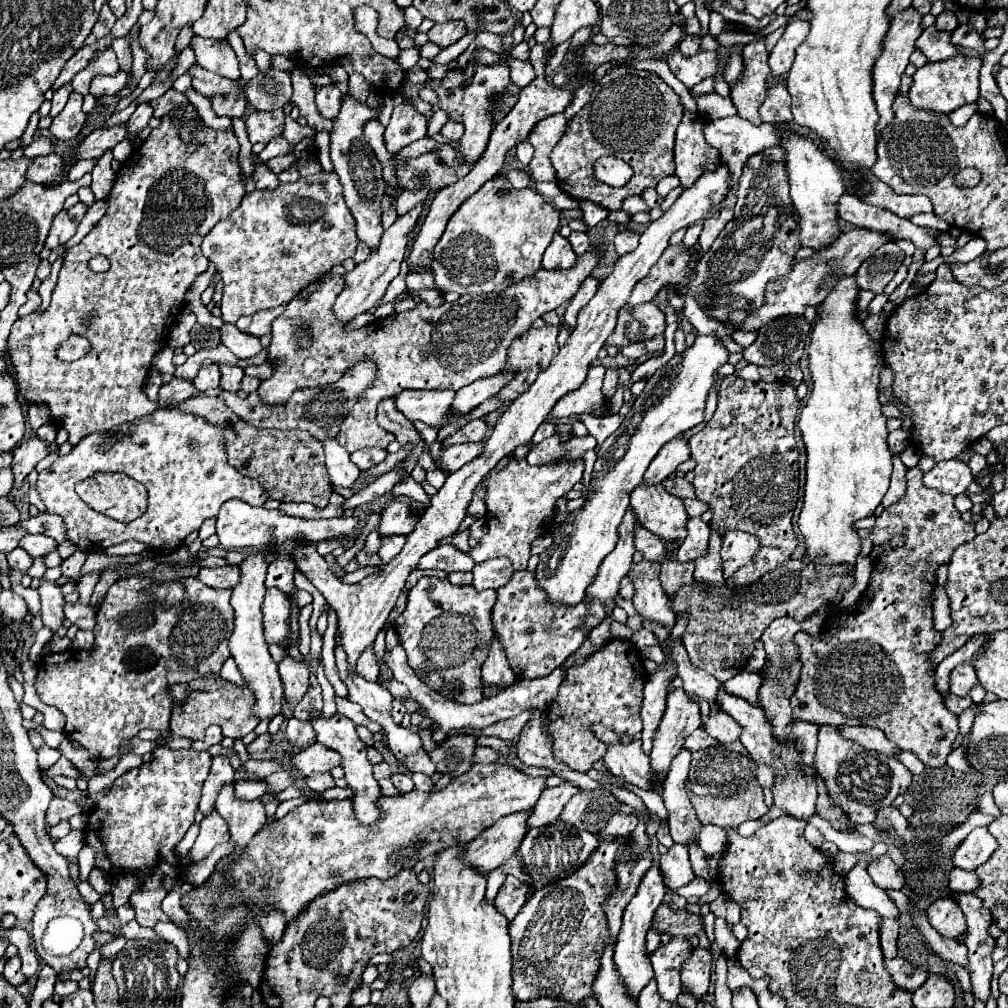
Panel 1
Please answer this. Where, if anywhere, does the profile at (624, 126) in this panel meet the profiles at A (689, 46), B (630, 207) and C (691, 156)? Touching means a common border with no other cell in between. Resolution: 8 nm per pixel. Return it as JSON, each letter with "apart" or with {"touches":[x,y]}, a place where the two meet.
{"A":"apart","B":{"touches":[627,197]},"C":{"touches":[674,142]}}

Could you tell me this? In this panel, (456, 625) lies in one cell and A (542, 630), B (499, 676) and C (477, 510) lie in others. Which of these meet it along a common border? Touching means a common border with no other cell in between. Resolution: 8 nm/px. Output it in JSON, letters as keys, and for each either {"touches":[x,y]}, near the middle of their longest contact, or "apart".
{"A":{"touches":[491,612]},"B":{"touches":[486,657]},"C":"apart"}

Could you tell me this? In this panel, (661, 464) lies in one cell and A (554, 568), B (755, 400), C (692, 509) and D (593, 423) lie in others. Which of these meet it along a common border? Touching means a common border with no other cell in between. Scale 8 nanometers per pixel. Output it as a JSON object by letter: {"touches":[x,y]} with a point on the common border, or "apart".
{"A":{"touches":[658,453]},"B":{"touches":[688,447]},"C":"apart","D":"apart"}

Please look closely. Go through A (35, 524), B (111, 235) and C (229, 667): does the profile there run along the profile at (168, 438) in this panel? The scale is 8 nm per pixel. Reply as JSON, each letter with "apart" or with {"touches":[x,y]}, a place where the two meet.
{"A":{"touches":[62,521]},"B":{"touches":[114,426]},"C":"apart"}

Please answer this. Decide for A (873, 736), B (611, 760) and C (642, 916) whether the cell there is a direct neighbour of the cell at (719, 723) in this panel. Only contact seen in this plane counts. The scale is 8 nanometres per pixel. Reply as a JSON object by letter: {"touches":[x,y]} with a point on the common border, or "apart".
{"A":"apart","B":"apart","C":"apart"}

